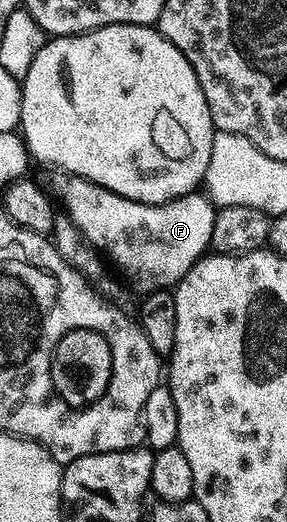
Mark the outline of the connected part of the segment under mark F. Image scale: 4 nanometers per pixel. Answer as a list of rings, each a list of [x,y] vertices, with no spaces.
[[[61,171],[53,175],[55,177],[51,179],[50,185],[48,184],[48,189],[60,205],[60,200],[62,200],[62,205],[66,208],[63,209],[65,216],[69,217],[70,222],[95,249],[104,253],[106,249],[105,256],[107,258],[110,256],[134,280],[134,289],[138,295],[155,293],[157,289],[170,289],[177,286],[185,273],[204,256],[210,246],[216,206],[205,192],[195,191],[183,197],[165,201],[163,205],[149,205],[116,195],[83,177]]]

